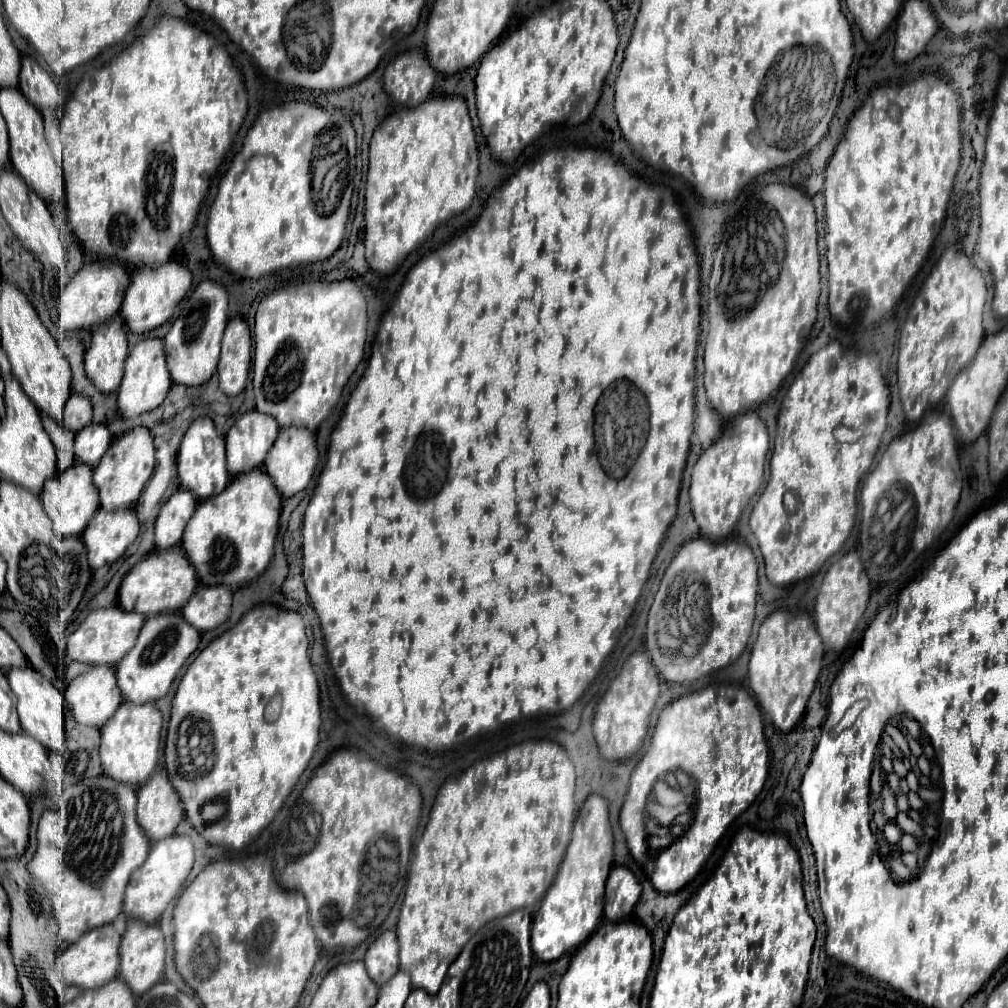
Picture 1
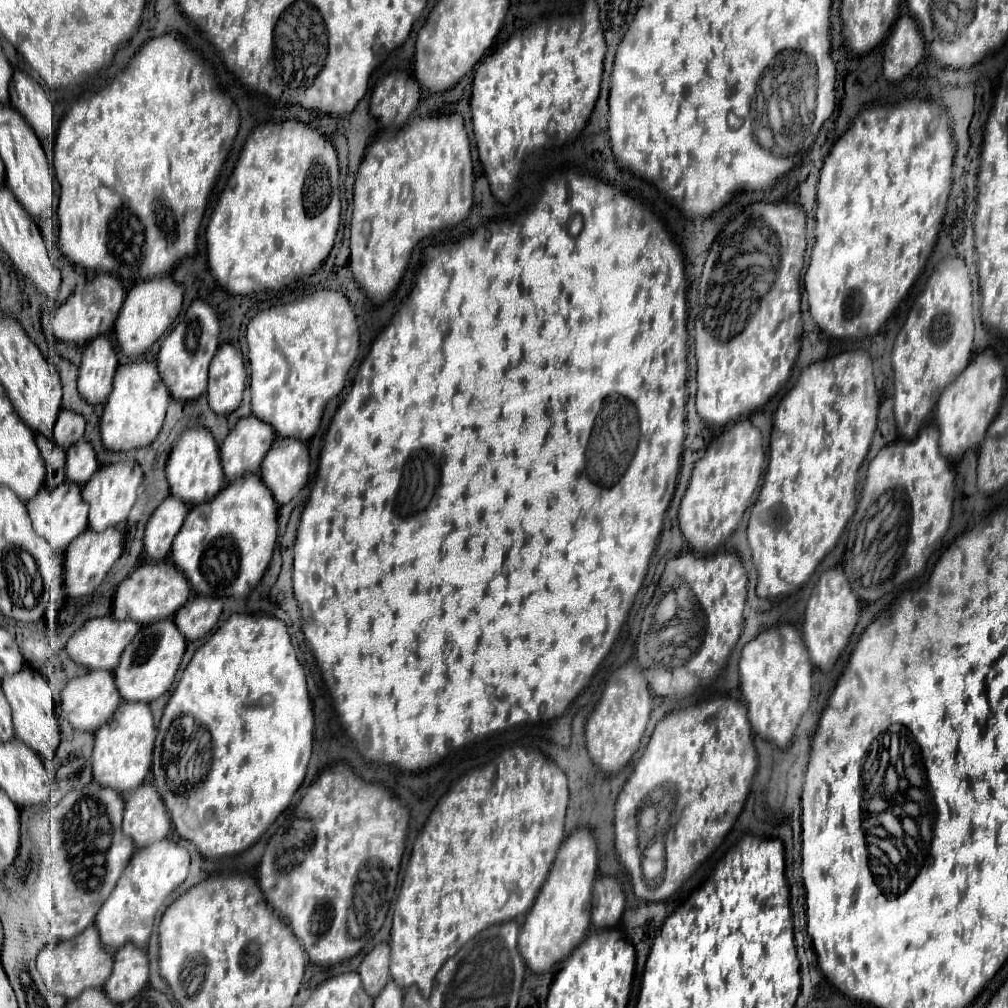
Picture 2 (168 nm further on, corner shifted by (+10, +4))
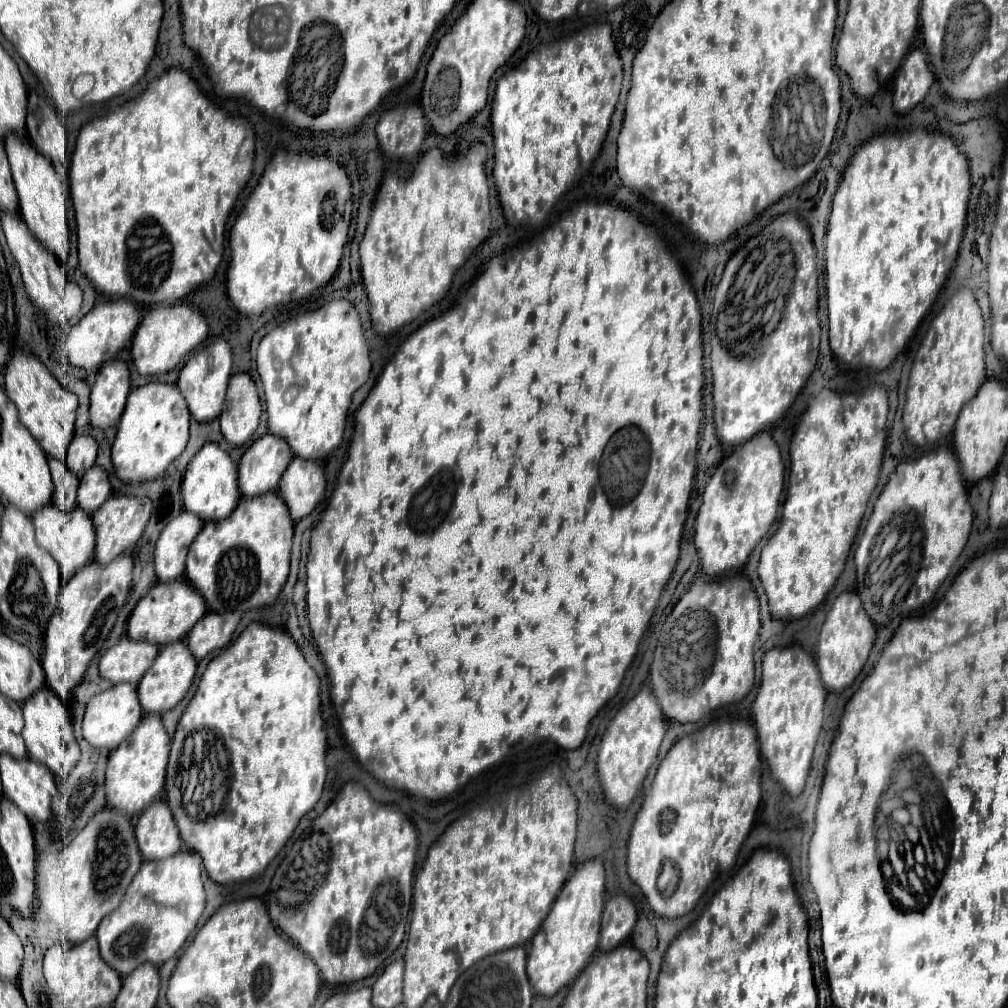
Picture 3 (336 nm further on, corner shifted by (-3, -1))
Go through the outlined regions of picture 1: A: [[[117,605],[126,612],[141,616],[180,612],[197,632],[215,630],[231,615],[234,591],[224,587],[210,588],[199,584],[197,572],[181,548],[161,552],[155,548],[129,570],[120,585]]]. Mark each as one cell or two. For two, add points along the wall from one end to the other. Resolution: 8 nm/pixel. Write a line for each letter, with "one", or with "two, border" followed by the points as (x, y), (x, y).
A: two, border (199, 584), (189, 598), (181, 612)

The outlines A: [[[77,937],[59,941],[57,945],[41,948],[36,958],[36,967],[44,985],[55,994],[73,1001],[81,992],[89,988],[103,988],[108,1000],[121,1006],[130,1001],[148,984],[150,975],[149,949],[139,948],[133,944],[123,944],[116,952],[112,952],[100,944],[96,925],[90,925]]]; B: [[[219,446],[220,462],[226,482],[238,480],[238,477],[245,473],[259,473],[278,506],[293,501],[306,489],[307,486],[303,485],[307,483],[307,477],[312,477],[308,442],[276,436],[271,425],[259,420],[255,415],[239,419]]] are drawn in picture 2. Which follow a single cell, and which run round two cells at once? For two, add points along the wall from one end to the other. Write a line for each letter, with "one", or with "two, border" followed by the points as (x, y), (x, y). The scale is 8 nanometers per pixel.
A: two, border (113, 953), (111, 971), (102, 987)
B: two, border (276, 436), (261, 460), (259, 472)

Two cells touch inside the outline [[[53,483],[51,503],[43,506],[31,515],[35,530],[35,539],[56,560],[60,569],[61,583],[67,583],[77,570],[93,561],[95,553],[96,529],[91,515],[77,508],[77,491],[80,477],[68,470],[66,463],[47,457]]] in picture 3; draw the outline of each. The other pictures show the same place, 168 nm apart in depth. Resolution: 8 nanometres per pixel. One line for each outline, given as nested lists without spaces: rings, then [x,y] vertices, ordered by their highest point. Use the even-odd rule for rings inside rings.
[[[47,457],[53,483],[51,504],[62,512],[69,512],[77,507],[77,491],[80,477],[68,470],[66,463],[56,458]]]
[[[51,503],[43,506],[31,515],[35,530],[35,539],[56,560],[60,569],[61,583],[67,583],[77,570],[93,561],[95,553],[96,529],[94,529],[91,515],[80,508],[69,512],[62,512]]]

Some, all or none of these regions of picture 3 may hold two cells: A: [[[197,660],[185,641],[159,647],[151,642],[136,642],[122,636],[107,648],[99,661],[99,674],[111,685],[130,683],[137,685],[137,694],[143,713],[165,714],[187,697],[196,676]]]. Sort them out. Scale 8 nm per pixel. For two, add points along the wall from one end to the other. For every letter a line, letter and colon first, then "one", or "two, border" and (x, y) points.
A: two, border (160, 647), (154, 660), (137, 682), (137, 685)

